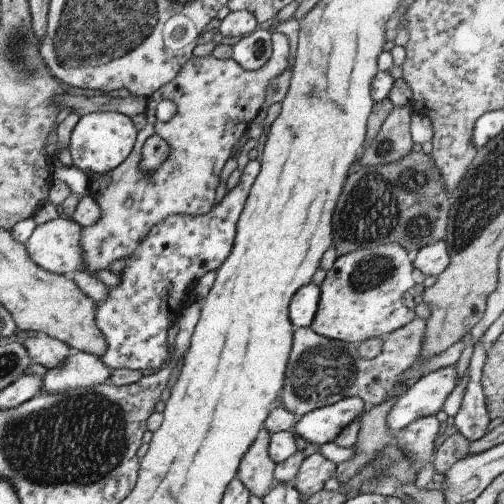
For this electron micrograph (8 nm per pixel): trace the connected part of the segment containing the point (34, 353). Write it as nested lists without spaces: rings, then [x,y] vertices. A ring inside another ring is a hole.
[[[45,334],[30,337],[23,344],[32,363],[48,369],[59,366],[72,352],[67,344]]]

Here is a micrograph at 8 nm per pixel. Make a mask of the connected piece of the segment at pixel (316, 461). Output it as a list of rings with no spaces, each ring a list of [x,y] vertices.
[[[314,453],[304,458],[292,484],[298,493],[310,497],[323,489],[323,484],[334,476],[335,467],[321,453]]]

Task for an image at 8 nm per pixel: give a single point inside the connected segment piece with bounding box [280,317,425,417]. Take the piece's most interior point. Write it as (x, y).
(319, 371)

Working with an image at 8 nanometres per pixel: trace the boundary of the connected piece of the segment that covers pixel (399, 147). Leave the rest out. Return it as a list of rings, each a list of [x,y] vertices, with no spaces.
[[[406,105],[395,108],[383,121],[376,137],[367,145],[359,164],[373,165],[393,162],[410,152],[410,113]]]

